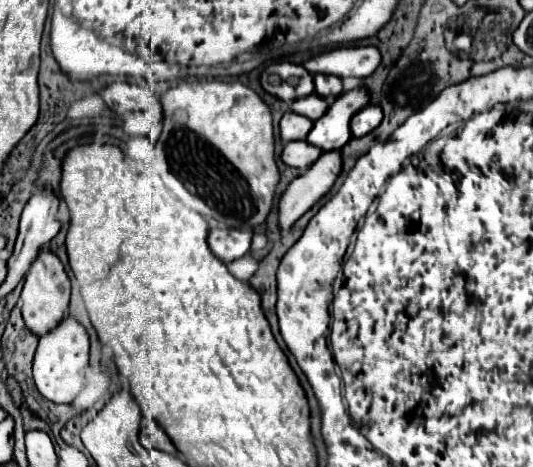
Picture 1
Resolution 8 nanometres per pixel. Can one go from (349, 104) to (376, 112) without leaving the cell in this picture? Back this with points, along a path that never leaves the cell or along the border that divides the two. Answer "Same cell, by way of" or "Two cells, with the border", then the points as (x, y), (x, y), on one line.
Two cells, with the border (353, 138), (350, 131), (350, 121), (362, 107), (369, 104)

